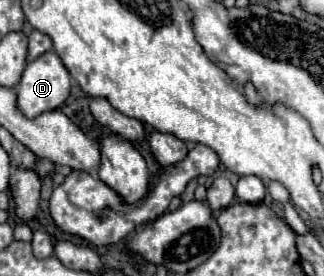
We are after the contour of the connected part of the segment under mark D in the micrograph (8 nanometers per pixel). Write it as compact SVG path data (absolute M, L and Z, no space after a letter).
M51 50L27 64L17 86L17 106L27 118L57 110L71 92L71 76L61 58Z

